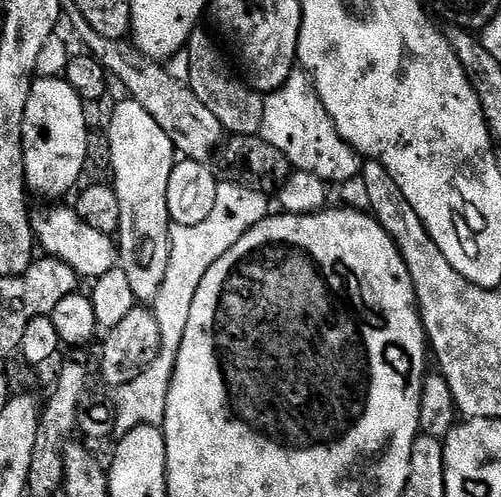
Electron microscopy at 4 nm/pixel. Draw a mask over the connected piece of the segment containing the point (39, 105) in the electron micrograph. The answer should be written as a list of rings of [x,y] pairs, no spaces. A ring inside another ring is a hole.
[[[41,76],[27,96],[23,116],[25,180],[30,191],[65,194],[81,178],[89,158],[89,126],[85,123],[86,103],[61,76]]]

